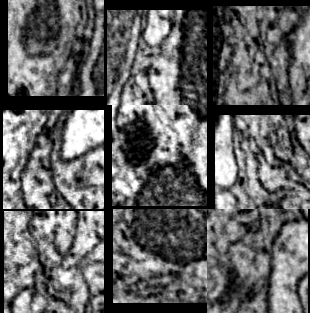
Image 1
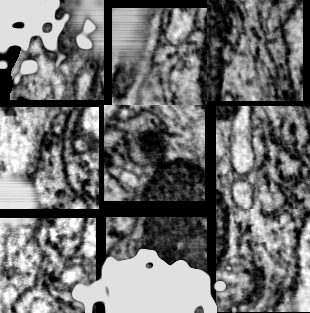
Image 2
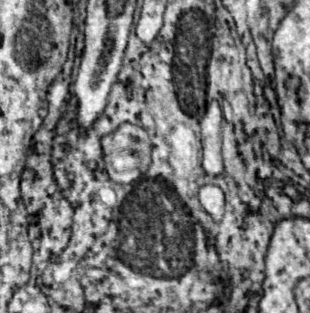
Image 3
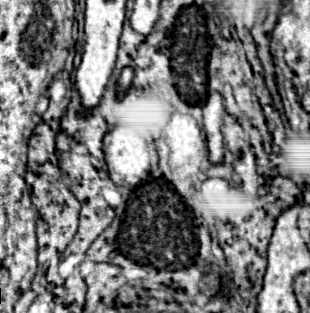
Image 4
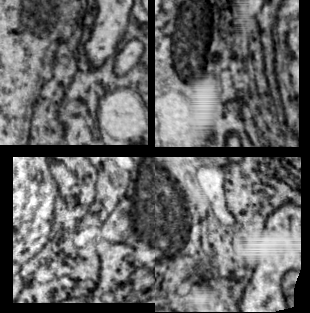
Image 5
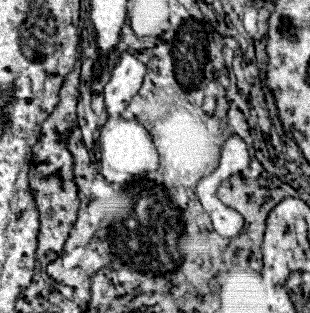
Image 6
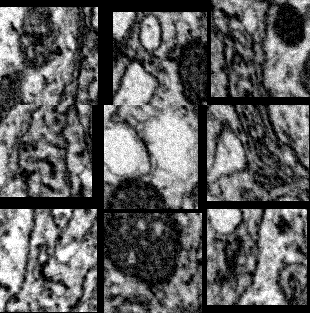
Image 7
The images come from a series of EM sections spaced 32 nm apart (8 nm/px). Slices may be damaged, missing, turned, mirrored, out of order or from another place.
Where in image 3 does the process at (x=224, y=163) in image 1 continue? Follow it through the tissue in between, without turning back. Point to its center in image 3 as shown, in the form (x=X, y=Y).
(x=213, y=165)

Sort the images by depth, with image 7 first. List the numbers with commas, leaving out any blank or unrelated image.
7, 6, 5, 4, 3, 2, 1

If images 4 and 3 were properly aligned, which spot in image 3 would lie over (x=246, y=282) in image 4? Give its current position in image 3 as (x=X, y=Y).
(x=241, y=288)

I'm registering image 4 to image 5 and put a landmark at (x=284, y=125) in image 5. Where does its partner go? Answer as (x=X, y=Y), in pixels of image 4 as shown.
(x=288, y=129)

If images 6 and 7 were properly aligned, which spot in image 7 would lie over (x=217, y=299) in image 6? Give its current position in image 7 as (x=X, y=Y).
(x=211, y=299)

